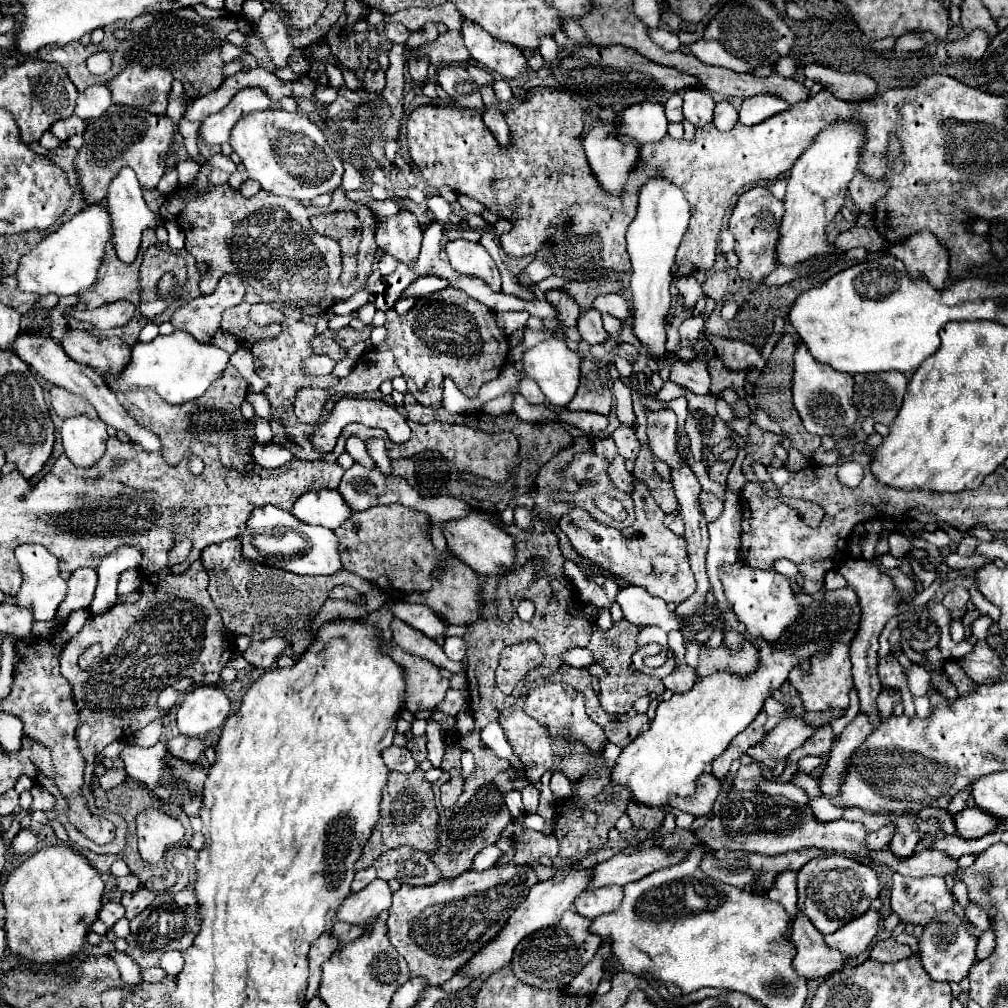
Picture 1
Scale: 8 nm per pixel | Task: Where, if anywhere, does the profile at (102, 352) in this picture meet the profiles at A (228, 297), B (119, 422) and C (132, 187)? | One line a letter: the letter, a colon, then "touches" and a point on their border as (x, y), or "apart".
A: apart
B: touches (79, 361)
C: apart

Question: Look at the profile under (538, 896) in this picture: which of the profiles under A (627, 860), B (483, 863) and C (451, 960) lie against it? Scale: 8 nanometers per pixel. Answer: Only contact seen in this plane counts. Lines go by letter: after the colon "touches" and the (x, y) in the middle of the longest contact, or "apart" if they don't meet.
A: touches (587, 880)
B: apart
C: touches (499, 929)

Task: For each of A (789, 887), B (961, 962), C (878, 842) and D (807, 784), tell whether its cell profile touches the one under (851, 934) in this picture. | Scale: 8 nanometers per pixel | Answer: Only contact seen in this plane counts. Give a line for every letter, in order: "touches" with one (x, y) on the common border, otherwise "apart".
A: apart
B: apart
C: apart
D: apart

